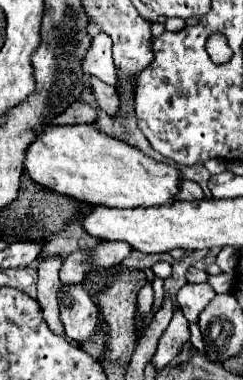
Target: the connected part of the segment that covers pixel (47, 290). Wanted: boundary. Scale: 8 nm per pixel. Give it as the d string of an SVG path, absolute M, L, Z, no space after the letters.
M59 255L45 257L37 271L37 301L43 311L43 319L51 327L51 331L59 333L63 337L63 327L59 327L59 307L57 307L57 291L59 291L59 269L63 265L63 259Z

